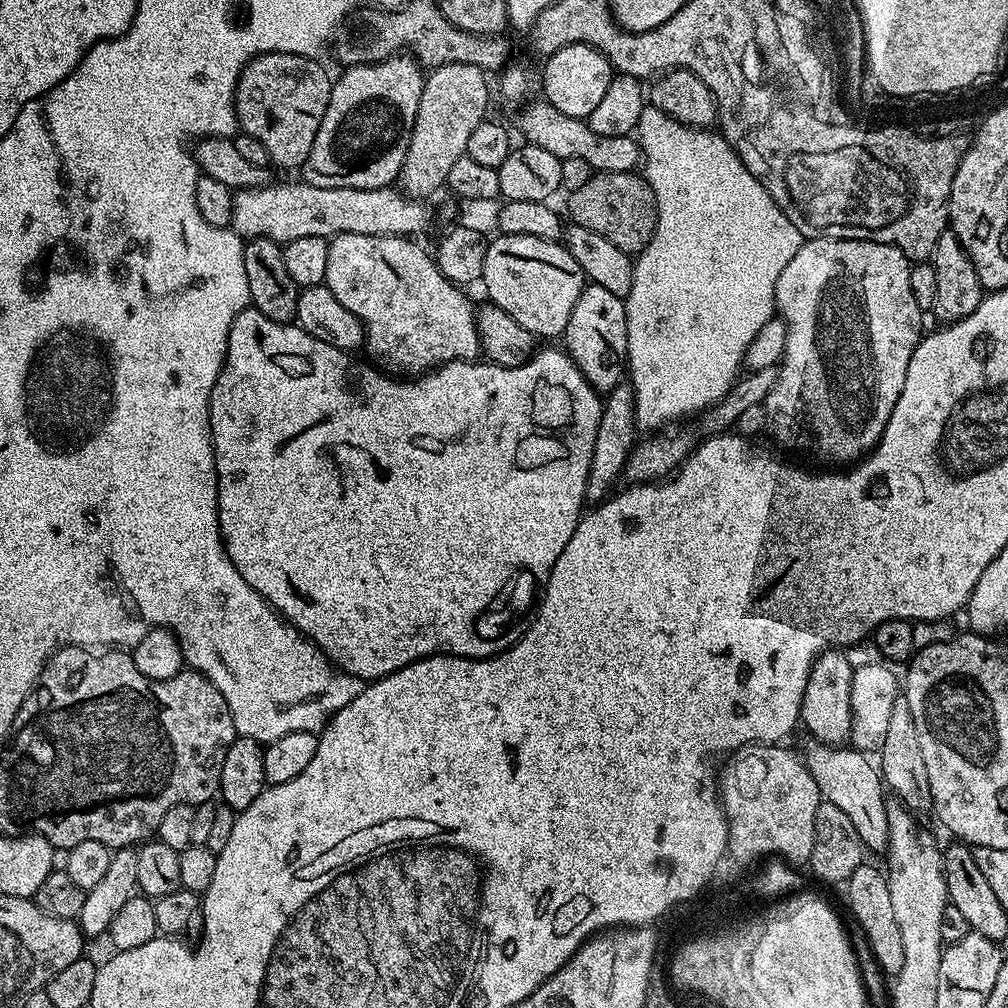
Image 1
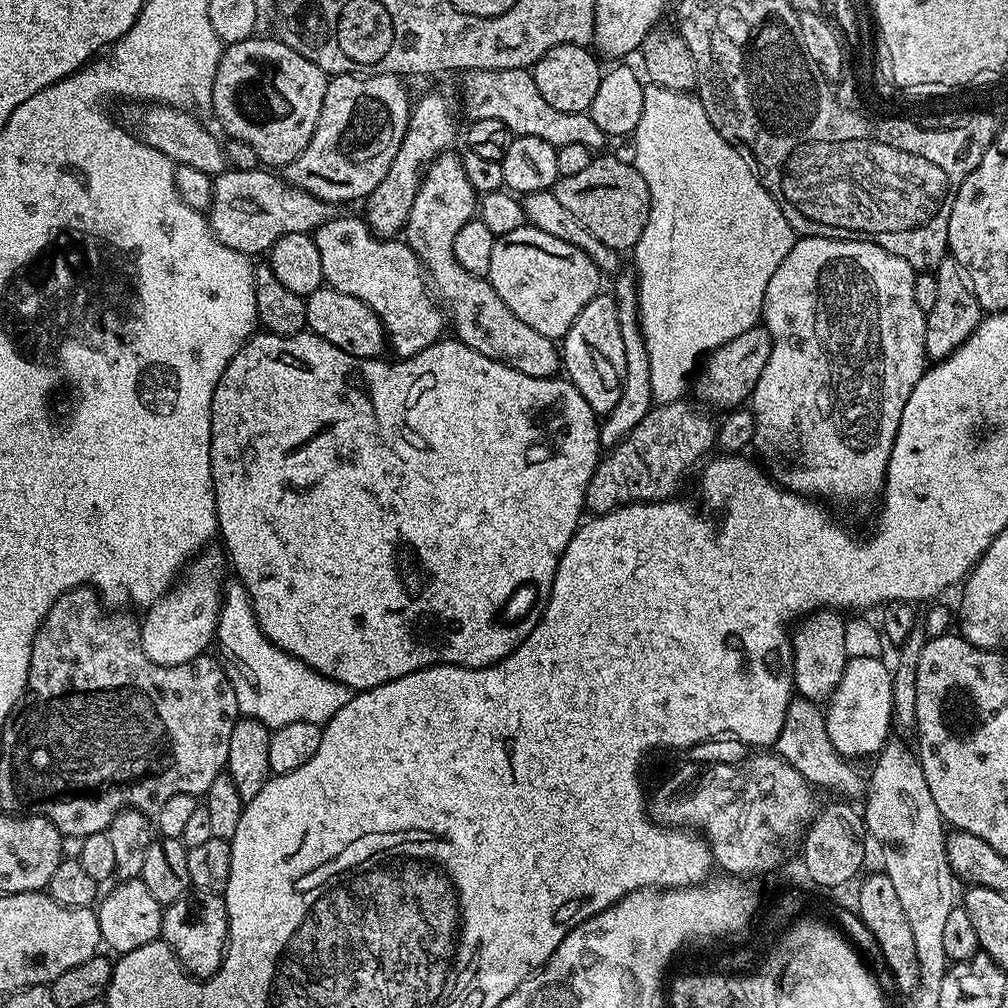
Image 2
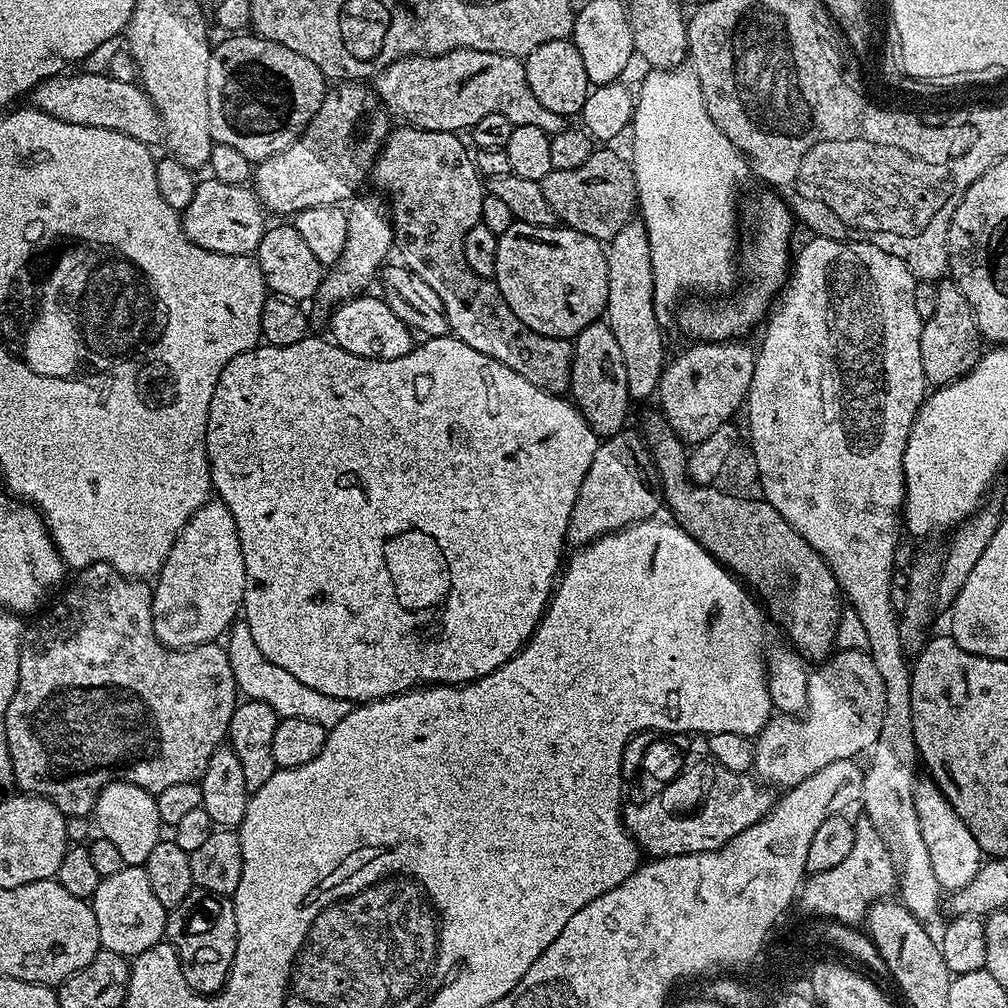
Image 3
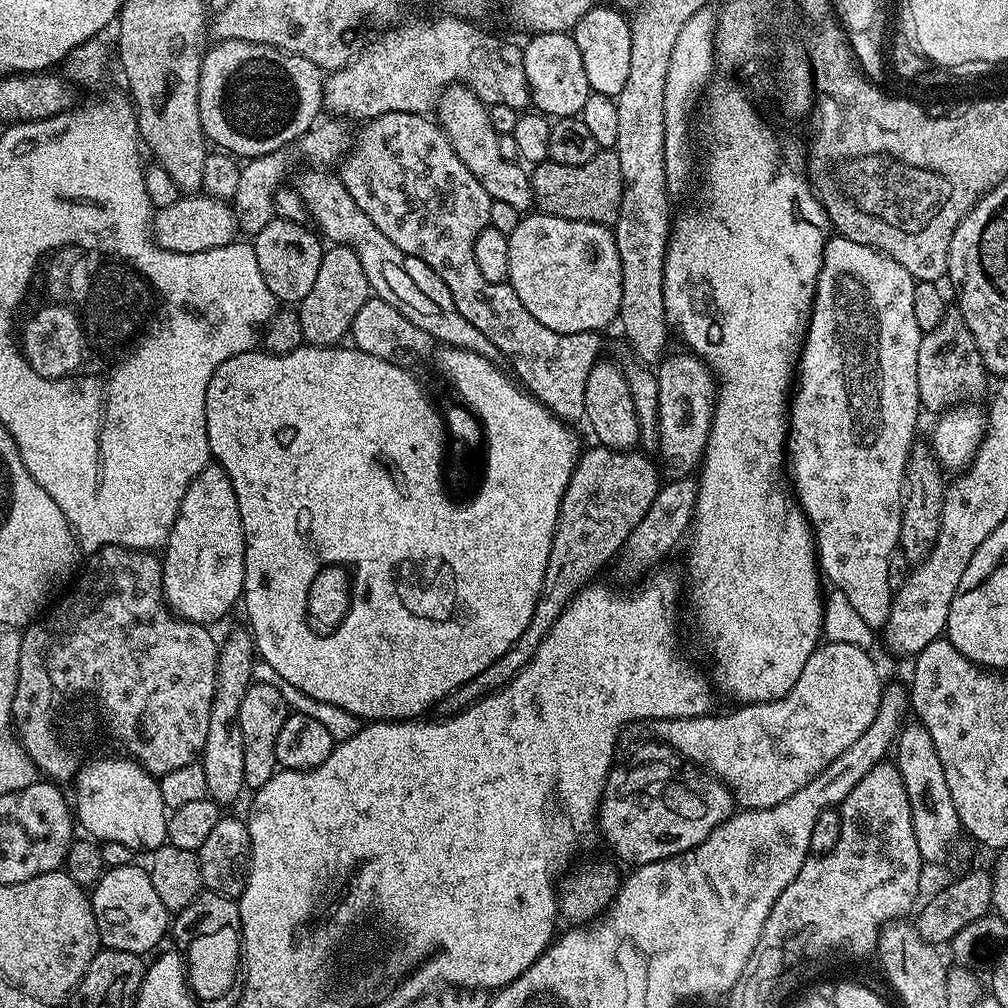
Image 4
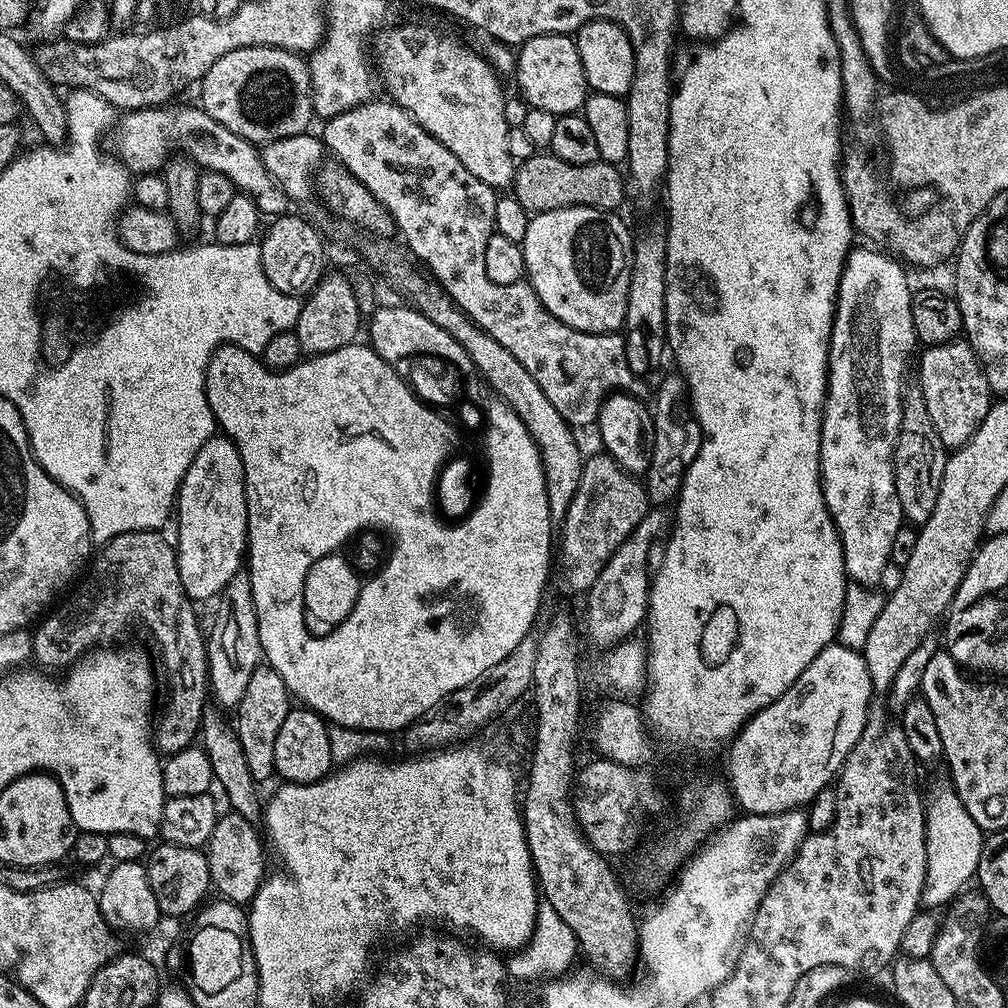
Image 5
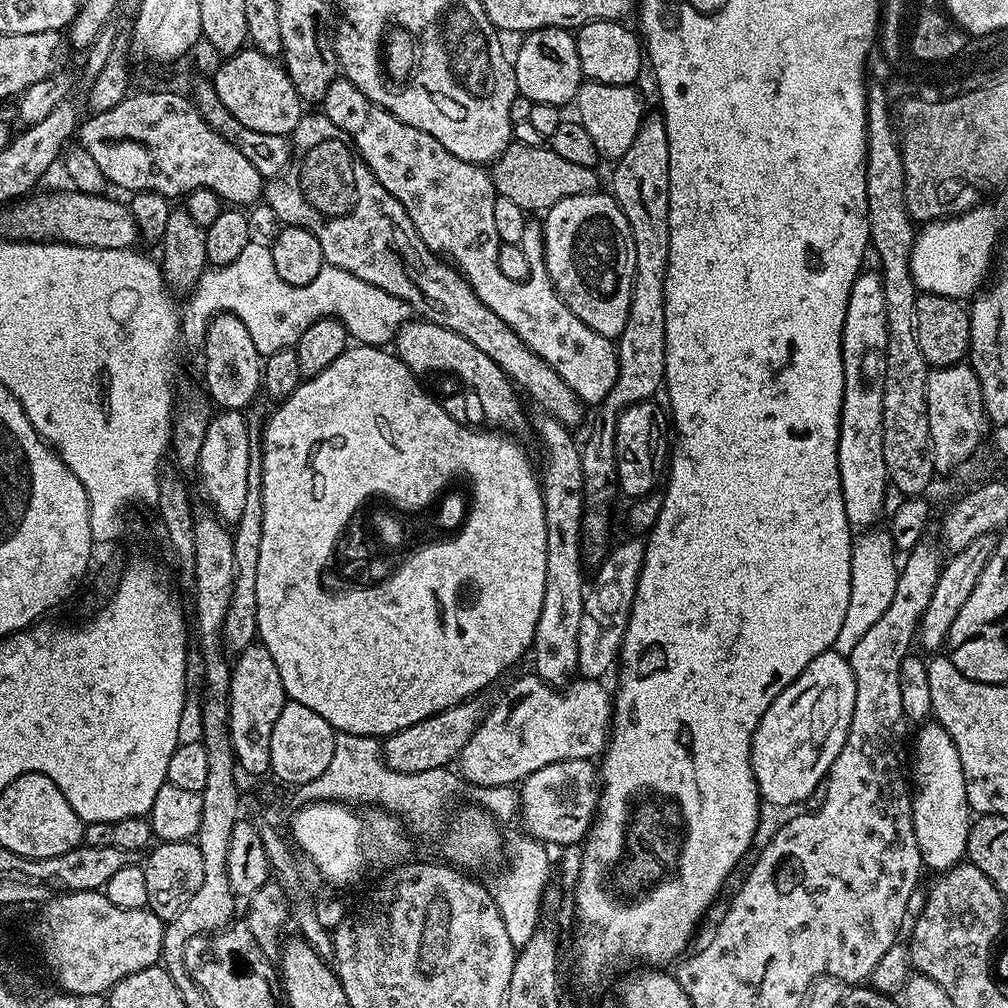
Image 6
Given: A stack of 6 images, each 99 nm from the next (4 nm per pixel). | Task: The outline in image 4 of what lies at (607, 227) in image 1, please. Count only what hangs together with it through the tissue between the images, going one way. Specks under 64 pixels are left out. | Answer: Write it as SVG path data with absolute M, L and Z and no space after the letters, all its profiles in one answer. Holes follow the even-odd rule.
M601 150L582 166L562 166L545 162L531 169L532 199L543 215L582 222L615 225L622 206L622 166L615 151ZM540 207L540 208L539 208Z

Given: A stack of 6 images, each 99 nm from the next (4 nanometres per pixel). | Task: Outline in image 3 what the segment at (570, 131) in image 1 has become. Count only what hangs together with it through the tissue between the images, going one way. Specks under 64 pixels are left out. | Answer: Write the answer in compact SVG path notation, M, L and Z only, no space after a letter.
M456 48L445 56L401 56L393 64L379 69L374 77L375 95L380 97L385 108L393 117L401 116L401 121L414 128L425 128L431 132L463 133L471 130L478 118L486 118L486 114L506 114L510 122L538 126L546 133L563 132L566 127L565 117L554 114L534 98L534 90L526 82L526 70L517 57L506 54L494 54L470 48Z

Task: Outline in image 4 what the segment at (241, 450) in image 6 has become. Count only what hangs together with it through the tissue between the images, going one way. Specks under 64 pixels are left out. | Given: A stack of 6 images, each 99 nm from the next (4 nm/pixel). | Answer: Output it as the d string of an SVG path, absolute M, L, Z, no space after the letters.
M209 463L186 490L176 515L174 526L162 548L164 573L164 598L169 608L181 620L193 620L196 624L211 625L211 620L220 620L232 607L237 607L244 594L244 531L242 514L238 514L238 498L230 486L230 478L219 464Z

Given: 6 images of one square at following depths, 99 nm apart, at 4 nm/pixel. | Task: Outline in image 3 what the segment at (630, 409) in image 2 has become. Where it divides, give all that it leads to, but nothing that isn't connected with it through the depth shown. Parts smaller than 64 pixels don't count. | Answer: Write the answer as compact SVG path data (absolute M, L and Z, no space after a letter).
M633 218L614 238L607 241L606 255L608 257L608 307L606 323L618 341L618 350L622 350L622 362L626 365L626 386L629 397L633 401L644 400L647 396L655 397L660 379L666 365L664 358L664 332L662 322L656 317L654 306L654 270L650 260L650 238L643 219Z

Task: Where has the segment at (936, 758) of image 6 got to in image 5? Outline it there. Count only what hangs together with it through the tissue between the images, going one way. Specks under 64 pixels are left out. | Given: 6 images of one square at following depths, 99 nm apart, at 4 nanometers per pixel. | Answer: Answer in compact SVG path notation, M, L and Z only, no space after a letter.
M940 780L929 792L927 789L924 806L926 874L920 895L920 903L925 909L943 909L969 887L978 870L978 858L982 854L985 835L978 822L966 814L966 806L962 806L962 798L958 798L951 782Z

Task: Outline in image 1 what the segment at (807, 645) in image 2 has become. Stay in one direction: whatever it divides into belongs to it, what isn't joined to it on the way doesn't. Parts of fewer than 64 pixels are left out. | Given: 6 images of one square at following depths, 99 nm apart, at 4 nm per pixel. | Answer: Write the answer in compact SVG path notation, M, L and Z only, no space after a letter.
M844 650L823 652L812 664L800 711L800 724L808 727L811 739L819 740L821 744L829 746L844 746L849 743L852 734L850 682L853 671Z

